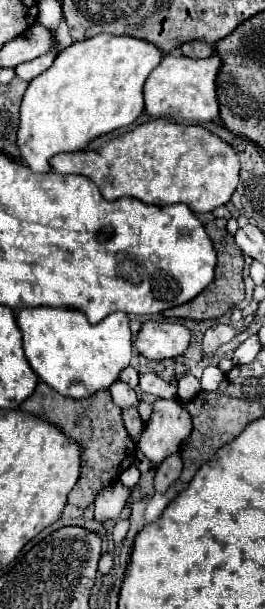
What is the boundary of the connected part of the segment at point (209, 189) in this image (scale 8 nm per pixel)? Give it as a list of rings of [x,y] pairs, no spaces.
[[[167,119],[141,123],[97,151],[57,153],[49,163],[55,173],[89,177],[109,201],[137,197],[149,205],[185,203],[195,213],[229,203],[239,183],[239,155],[229,143],[201,125],[179,125]]]

